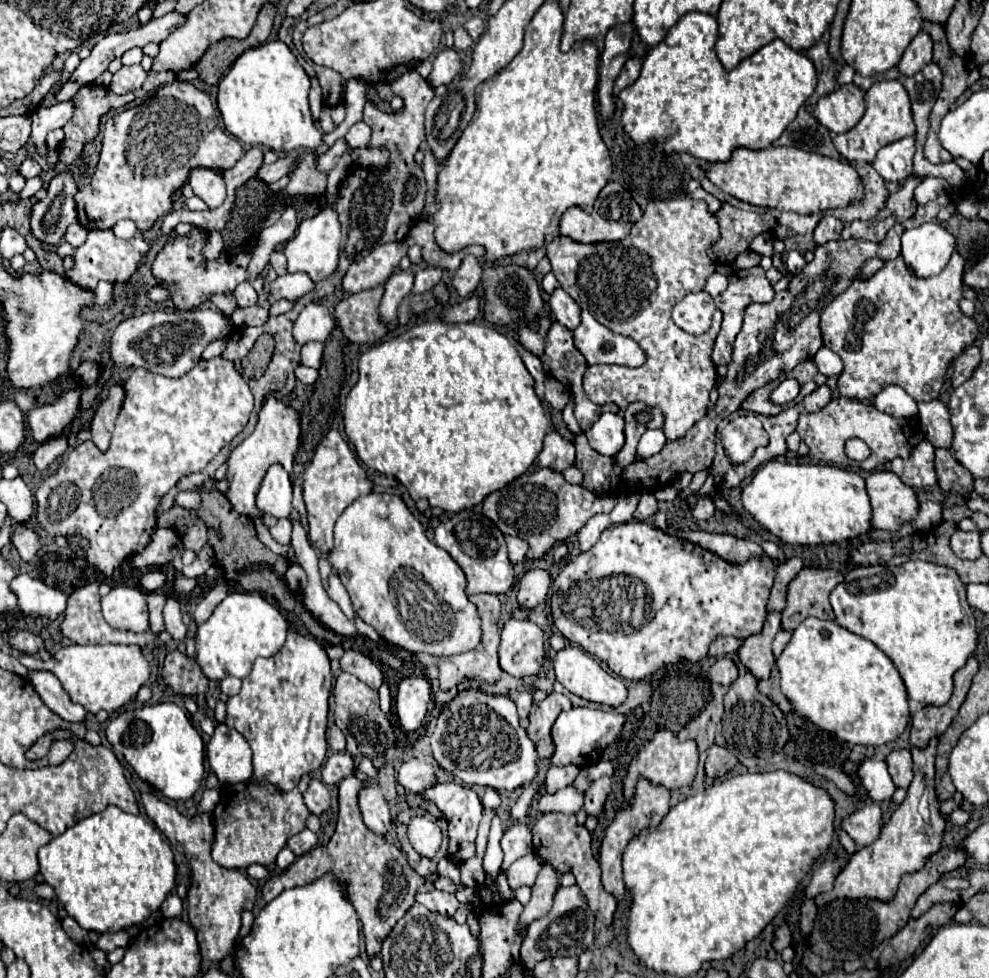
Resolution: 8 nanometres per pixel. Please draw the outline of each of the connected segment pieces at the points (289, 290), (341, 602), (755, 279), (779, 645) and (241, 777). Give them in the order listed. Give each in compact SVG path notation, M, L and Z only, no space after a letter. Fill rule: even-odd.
M296 272L296 274L286 274L286 276L278 276L272 284L270 284L270 294L278 300L298 300L300 296L308 294L314 288L314 282L310 280L308 274L304 272Z
M336 574L330 576L330 588L328 588L328 594L330 594L330 598L342 608L342 612L352 620L352 618L354 618L354 610L352 610L352 604L350 604L350 596L348 596L344 584L340 582L340 578L338 578Z
M754 266L750 270L736 270L736 272L732 272L732 276L728 278L728 288L716 298L716 306L724 314L722 328L720 328L720 334L716 338L716 346L714 346L714 352L712 352L712 360L716 364L728 364L728 360L732 358L732 342L734 342L738 332L740 332L740 322L742 322L744 310L750 304L754 304L754 302L762 304L762 302L770 302L772 298L774 298L774 290L770 286L770 282L766 280L762 266Z
M780 630L780 632L776 634L776 638L774 638L774 648L772 648L776 658L780 658L780 654L784 652L784 648L788 646L790 638L792 638L792 634L790 634L790 632L786 632L786 630Z
M218 724L206 746L206 756L220 786L248 782L252 778L252 752L244 736L226 724Z

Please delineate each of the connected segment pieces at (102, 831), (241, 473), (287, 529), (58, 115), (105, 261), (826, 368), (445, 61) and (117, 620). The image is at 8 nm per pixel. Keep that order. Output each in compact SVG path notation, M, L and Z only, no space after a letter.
M108 806L106 810L92 814L76 822L64 834L52 838L50 844L38 850L38 864L40 876L54 888L56 902L64 906L68 916L74 918L84 930L94 930L100 934L118 932L140 924L146 916L160 910L160 904L176 886L174 854L162 832L146 818L122 812L116 806Z
M268 396L264 402L264 408L258 414L258 424L256 424L254 432L240 446L236 446L228 458L226 480L230 486L224 496L228 498L228 502L234 506L234 510L238 514L248 516L248 518L262 516L262 512L256 506L256 494L266 476L266 470L274 462L278 462L278 464L286 464L288 472L292 472L292 460L294 460L294 452L298 448L298 436L300 436L298 414L290 406L284 406L280 400Z
M278 520L276 526L270 528L270 534L272 534L272 538L274 538L278 544L288 544L288 542L290 542L290 534L292 534L292 524L290 524L290 520Z
M72 100L70 102L62 102L62 104L54 104L50 108L38 106L36 112L32 112L32 144L36 150L46 148L46 138L52 130L62 128L70 116L72 116L74 108L72 108Z
M112 230L90 232L86 244L82 244L74 256L64 258L64 276L84 290L94 290L100 280L106 280L110 284L128 282L140 270L148 252L150 252L150 244L142 238L120 240L114 236Z
M826 346L820 348L820 352L816 352L816 356L812 358L814 364L818 366L818 370L824 376L838 376L842 372L842 364L840 364L840 356L834 354L832 350L828 350Z
M444 48L436 54L434 58L434 68L428 76L430 86L440 86L440 84L450 84L452 78L460 72L460 56L452 48Z
M132 586L112 588L110 594L102 598L102 614L116 630L146 632L150 628L146 594Z

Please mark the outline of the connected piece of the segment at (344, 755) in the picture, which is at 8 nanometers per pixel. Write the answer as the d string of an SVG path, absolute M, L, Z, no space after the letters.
M334 752L322 766L324 784L340 784L346 776L356 776L358 780L366 780L368 776L356 768L354 758L348 752Z

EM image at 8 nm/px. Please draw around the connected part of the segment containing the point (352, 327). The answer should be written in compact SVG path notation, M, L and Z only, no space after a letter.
M374 286L356 294L350 294L336 304L336 322L350 342L374 344L388 334L388 326L378 314L384 286Z

